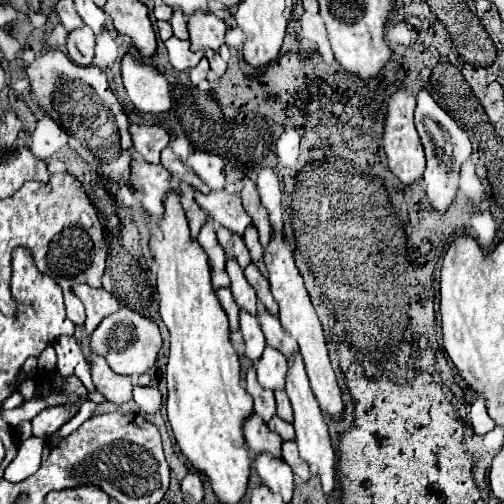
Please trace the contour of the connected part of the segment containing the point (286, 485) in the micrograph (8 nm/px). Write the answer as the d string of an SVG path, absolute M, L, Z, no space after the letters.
M262 453L262 455L256 455L254 469L258 471L260 479L284 499L284 503L290 503L294 477L292 477L290 465L284 459L274 459L272 455Z

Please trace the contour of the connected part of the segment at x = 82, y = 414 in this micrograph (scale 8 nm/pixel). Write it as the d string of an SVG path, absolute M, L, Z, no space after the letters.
M85 402L82 404L79 413L77 413L69 422L61 426L51 436L52 439L68 436L70 433L75 431L84 421L93 416L96 404L93 402Z

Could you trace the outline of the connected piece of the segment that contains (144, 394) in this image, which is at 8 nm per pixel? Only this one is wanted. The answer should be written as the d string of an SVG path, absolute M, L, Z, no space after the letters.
M134 385L134 401L146 413L156 413L156 411L160 411L162 395L160 395L160 391L156 387L140 387L140 385Z

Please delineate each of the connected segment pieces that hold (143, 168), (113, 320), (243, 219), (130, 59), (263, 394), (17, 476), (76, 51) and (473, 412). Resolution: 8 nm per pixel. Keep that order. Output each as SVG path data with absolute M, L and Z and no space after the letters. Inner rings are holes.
M134 157L130 163L130 179L136 193L140 193L142 207L152 217L162 217L162 201L166 197L166 191L178 187L170 185L170 173L162 165L150 165L140 157Z
M122 307L114 315L108 315L96 327L96 331L92 333L90 347L92 347L92 353L102 355L108 361L108 365L114 373L128 375L128 377L138 377L154 365L156 355L162 347L162 337L160 337L158 325L152 319L146 319L140 313ZM114 347L122 347L122 349L114 349Z
M226 189L210 191L210 193L194 191L194 199L204 211L208 211L214 217L214 221L220 227L226 227L238 235L242 235L244 229L252 223L250 215L242 207L240 195L228 193Z
M126 55L122 59L122 79L124 79L126 93L128 93L128 97L130 97L130 101L134 103L136 109L150 111L150 113L164 113L172 107L168 81L166 81L164 75L160 75L156 71L156 65L152 61L138 61L136 55Z
M250 367L246 371L246 391L248 395L254 399L254 411L264 419L270 421L272 415L276 415L276 401L274 401L274 393L266 391L264 387L260 387L258 379L256 379L256 371L254 367Z
M30 437L30 439L22 441L18 447L18 455L4 471L4 479L18 483L18 481L22 481L22 477L26 479L26 477L34 475L40 467L42 447L44 447L44 439L38 439L38 437Z
M90 27L72 29L66 39L68 57L78 65L92 65L94 59L94 33Z
M478 399L478 401L472 405L472 409L470 409L470 413L468 413L468 423L470 423L474 435L480 435L480 437L486 435L486 433L490 433L490 431L494 429L494 421L492 421L490 415L486 413L486 405L484 405L482 399Z

